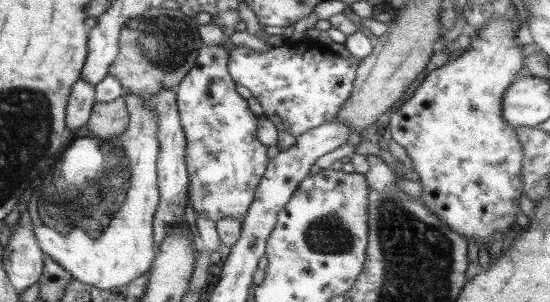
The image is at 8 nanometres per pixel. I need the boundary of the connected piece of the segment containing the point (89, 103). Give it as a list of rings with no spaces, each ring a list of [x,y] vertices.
[[[79,76],[79,80],[75,81],[71,89],[69,103],[66,107],[66,129],[71,135],[80,129],[85,130],[83,125],[89,121],[89,115],[95,104],[94,86]]]

